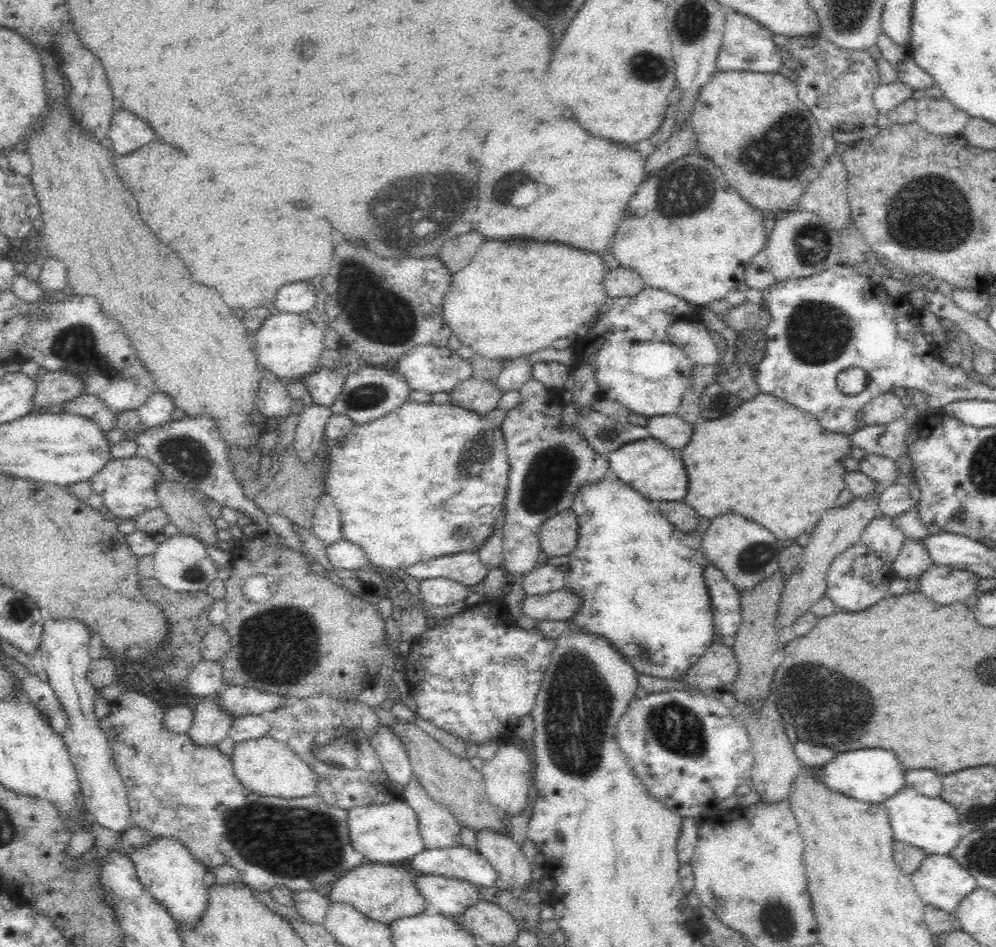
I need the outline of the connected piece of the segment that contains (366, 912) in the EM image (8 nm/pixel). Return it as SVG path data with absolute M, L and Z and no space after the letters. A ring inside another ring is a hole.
M365 862L351 868L344 876L334 881L328 896L330 903L350 904L364 916L379 923L389 924L403 916L414 916L429 908L418 887L414 885L417 875L400 864Z

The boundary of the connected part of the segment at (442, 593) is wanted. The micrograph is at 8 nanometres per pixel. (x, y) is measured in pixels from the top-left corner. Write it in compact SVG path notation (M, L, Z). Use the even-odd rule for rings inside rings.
M444 577L426 579L419 582L418 598L436 608L450 606L464 600L468 594L466 585Z

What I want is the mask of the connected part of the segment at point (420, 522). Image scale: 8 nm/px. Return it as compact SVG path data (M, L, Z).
M408 400L402 406L395 408L392 412L380 418L355 424L354 428L342 439L326 440L328 457L326 471L324 472L325 492L328 493L341 514L342 539L362 547L369 567L387 572L394 568L402 568L430 560L440 556L466 552L468 550L479 550L486 542L486 538L492 534L492 526L498 516L502 514L504 498L506 498L506 487L509 483L510 465L505 450L505 440L501 427L495 425L486 418L486 415L478 415L465 408L444 404L435 404L433 401L421 403Z

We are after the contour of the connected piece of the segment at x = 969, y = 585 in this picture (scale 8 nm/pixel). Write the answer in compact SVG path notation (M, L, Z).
M932 563L919 576L919 592L939 605L963 602L970 596L978 595L980 576L967 570Z

